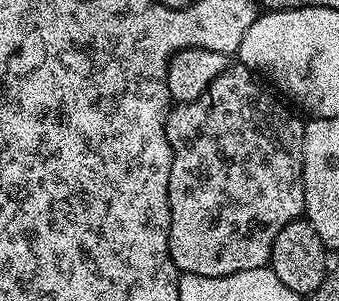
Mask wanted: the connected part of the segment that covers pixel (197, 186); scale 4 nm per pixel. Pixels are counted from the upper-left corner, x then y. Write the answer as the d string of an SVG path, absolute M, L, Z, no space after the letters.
M240 63L230 64L228 69L223 71L223 75L219 75L219 79L215 79L215 83L211 83L211 87L207 87L207 91L203 91L203 95L199 95L199 99L191 99L174 104L170 108L167 115L167 123L165 130L167 131L167 143L173 152L171 159L171 175L169 176L169 254L175 263L175 267L182 273L190 273L191 275L199 275L200 277L226 277L227 275L235 275L239 271L251 271L252 269L263 269L269 264L269 256L271 255L271 247L275 247L275 235L279 235L279 231L283 231L283 227L287 227L287 223L298 220L305 211L305 184L303 183L303 139L305 138L305 121L297 118L291 110L290 106L284 100L276 101L267 90L266 86L255 76L252 69L248 69Z

